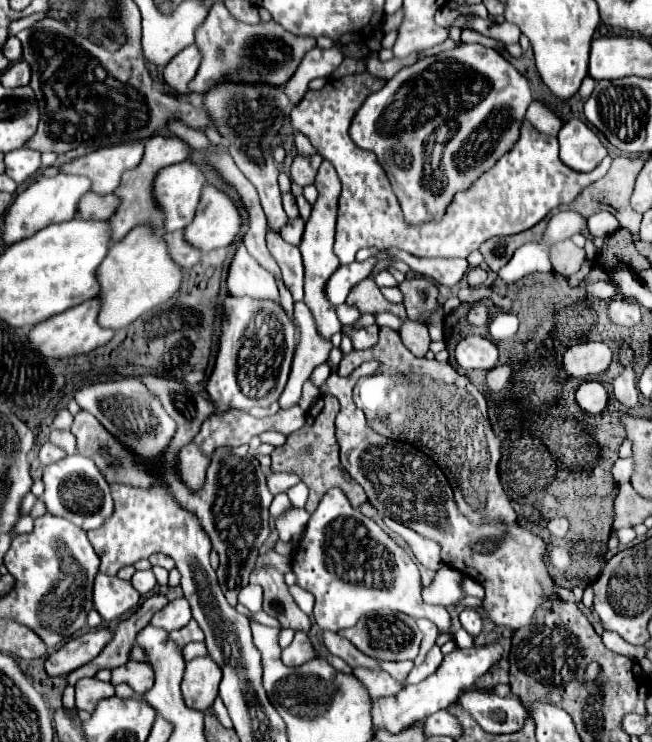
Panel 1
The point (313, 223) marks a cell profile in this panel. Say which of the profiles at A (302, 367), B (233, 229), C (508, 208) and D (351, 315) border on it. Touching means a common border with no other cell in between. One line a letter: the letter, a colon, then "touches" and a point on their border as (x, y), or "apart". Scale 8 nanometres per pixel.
A: touches (314, 321)
B: apart
C: touches (337, 206)
D: touches (337, 316)

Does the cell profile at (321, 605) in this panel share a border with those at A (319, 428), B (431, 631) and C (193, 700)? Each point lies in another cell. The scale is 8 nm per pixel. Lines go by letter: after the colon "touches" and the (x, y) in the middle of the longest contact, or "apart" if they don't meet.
A: touches (328, 490)
B: touches (431, 621)
C: apart

